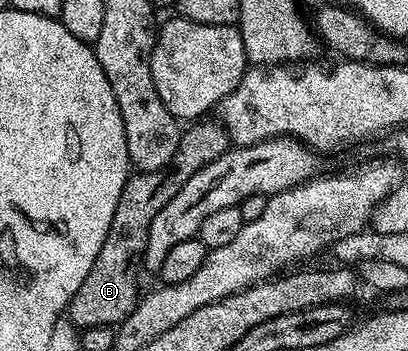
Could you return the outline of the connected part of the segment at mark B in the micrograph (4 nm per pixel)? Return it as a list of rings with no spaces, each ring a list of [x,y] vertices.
[[[197,121],[195,124],[189,125],[192,126],[189,130],[187,127],[181,133],[180,146],[165,166],[157,170],[136,172],[129,177],[128,183],[122,188],[122,196],[118,200],[114,220],[110,220],[110,232],[102,244],[102,252],[98,252],[98,260],[94,264],[94,268],[90,268],[90,276],[86,276],[82,288],[78,288],[78,292],[74,292],[74,296],[68,302],[66,314],[67,317],[72,317],[74,325],[80,326],[79,328],[112,326],[121,322],[126,316],[130,316],[130,312],[134,312],[138,301],[136,265],[141,265],[144,256],[146,236],[150,232],[150,220],[154,220],[154,216],[158,216],[158,212],[162,212],[162,208],[166,204],[170,204],[174,192],[178,192],[178,188],[182,188],[182,184],[186,184],[186,180],[190,180],[190,176],[194,176],[194,172],[198,172],[206,164],[218,160],[218,156],[222,156],[230,149],[228,131],[220,125],[219,121],[208,121]]]

